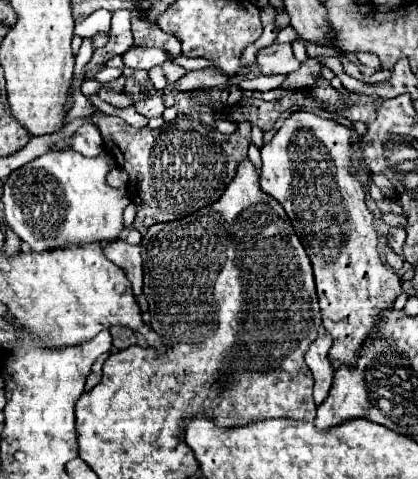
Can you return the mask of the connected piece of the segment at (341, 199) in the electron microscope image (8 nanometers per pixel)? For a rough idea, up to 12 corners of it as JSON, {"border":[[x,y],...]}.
{"border":[[293,112],[261,188],[309,254],[329,360],[401,294],[349,172],[351,130]]}

